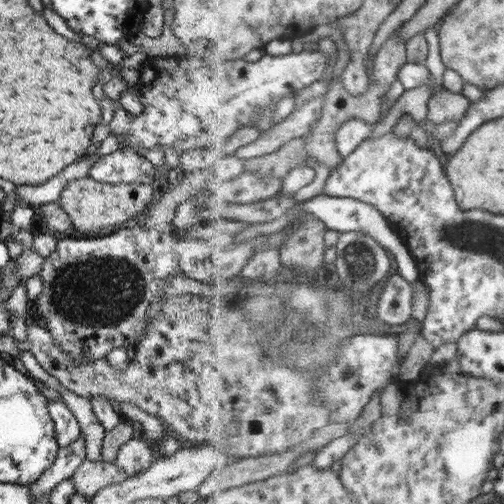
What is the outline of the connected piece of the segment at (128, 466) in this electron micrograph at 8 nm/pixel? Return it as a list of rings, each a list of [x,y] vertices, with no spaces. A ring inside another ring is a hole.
[[[135,435],[119,446],[115,460],[112,462],[123,469],[128,476],[133,476],[145,470],[157,457],[157,449],[144,437]]]

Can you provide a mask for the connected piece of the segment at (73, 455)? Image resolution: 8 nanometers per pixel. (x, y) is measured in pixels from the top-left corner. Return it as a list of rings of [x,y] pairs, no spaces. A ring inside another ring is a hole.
[[[79,434],[69,446],[58,448],[53,464],[45,469],[36,481],[29,483],[29,490],[31,490],[29,491],[29,500],[31,503],[35,502],[37,498],[43,498],[61,480],[70,478],[73,471],[85,459],[83,445],[85,445],[85,438],[83,438],[83,434]]]

